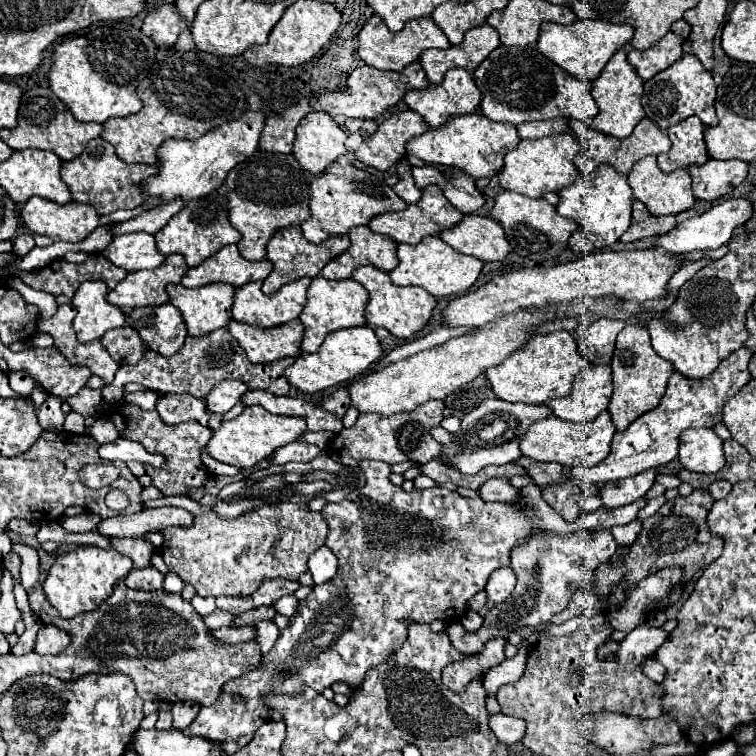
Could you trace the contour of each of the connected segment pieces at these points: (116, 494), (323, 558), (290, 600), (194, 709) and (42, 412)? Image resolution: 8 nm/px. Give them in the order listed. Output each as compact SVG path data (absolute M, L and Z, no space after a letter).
M112 488L112 490L106 494L106 506L112 508L112 510L124 510L124 506L128 506L128 498L126 498L124 492Z
M322 546L320 550L316 550L310 560L308 560L308 570L312 574L314 584L324 584L330 582L336 576L336 556Z
M290 594L290 596L280 598L280 600L274 604L276 612L278 612L278 614L282 614L282 616L286 616L286 618L292 618L292 614L294 614L296 606L298 606L298 600L296 600L296 596L292 596L292 594Z
M180 702L180 704L174 704L172 706L172 716L174 716L172 728L178 728L178 730L188 728L194 722L194 718L196 718L200 708L202 706L198 702L184 702L184 704Z
M48 396L46 402L42 406L36 408L36 414L38 414L38 420L40 420L40 426L48 432L62 432L64 428L64 414L60 410L62 406L62 400L58 396Z

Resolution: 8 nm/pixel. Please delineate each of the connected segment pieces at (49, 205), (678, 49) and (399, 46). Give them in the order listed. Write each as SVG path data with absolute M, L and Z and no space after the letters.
M38 196L24 204L22 220L34 234L64 242L80 242L100 226L100 214L88 204L56 204Z
M678 20L672 24L672 30L652 48L644 52L632 48L628 52L628 62L634 66L634 70L642 80L648 80L682 58L682 42L686 40L688 34L690 34L688 22Z
M372 16L368 20L368 24L364 24L362 32L360 32L360 48L358 48L358 56L372 68L378 70L396 70L400 72L404 66L416 62L420 58L420 54L428 48L438 48L438 50L446 50L450 46L448 38L444 36L444 32L432 22L432 18L420 18L420 20L410 20L404 30L400 32L390 32L388 26L384 24L384 20L380 16Z

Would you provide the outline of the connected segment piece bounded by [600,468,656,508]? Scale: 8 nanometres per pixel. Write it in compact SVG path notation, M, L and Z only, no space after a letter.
M650 468L648 472L640 472L632 478L622 478L622 480L608 482L602 488L600 498L602 498L606 508L620 508L620 506L632 504L638 498L642 498L652 488L654 480L656 480L656 470Z

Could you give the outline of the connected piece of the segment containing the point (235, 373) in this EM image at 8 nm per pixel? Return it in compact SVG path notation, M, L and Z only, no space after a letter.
M218 328L200 338L188 336L184 346L172 356L160 356L154 350L148 350L136 366L120 366L120 370L116 372L116 378L104 386L102 396L106 402L118 402L124 386L130 382L136 382L136 384L142 384L156 392L162 392L162 394L186 392L196 398L204 398L212 390L212 386L224 378L240 380L248 386L248 390L266 390L276 396L286 396L290 390L290 384L284 378L284 370L292 364L294 364L294 358L276 360L272 364L252 364L252 362L248 362L246 354L240 348L240 344L236 342L236 338L226 328Z

